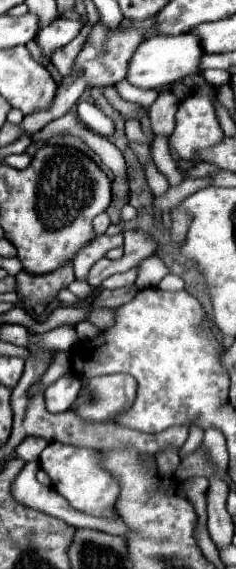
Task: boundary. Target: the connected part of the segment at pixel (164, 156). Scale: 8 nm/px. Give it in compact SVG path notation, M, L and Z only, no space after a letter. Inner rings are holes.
M156 136L151 148L152 160L157 169L167 178L170 186L178 185L183 180L183 175L171 157L168 139Z

